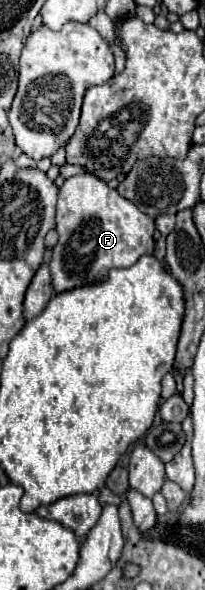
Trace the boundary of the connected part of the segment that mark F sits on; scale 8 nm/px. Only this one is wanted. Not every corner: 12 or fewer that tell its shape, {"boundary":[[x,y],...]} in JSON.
{"boundary":[[91,173],[65,179],[55,291],[153,253],[155,221]]}

